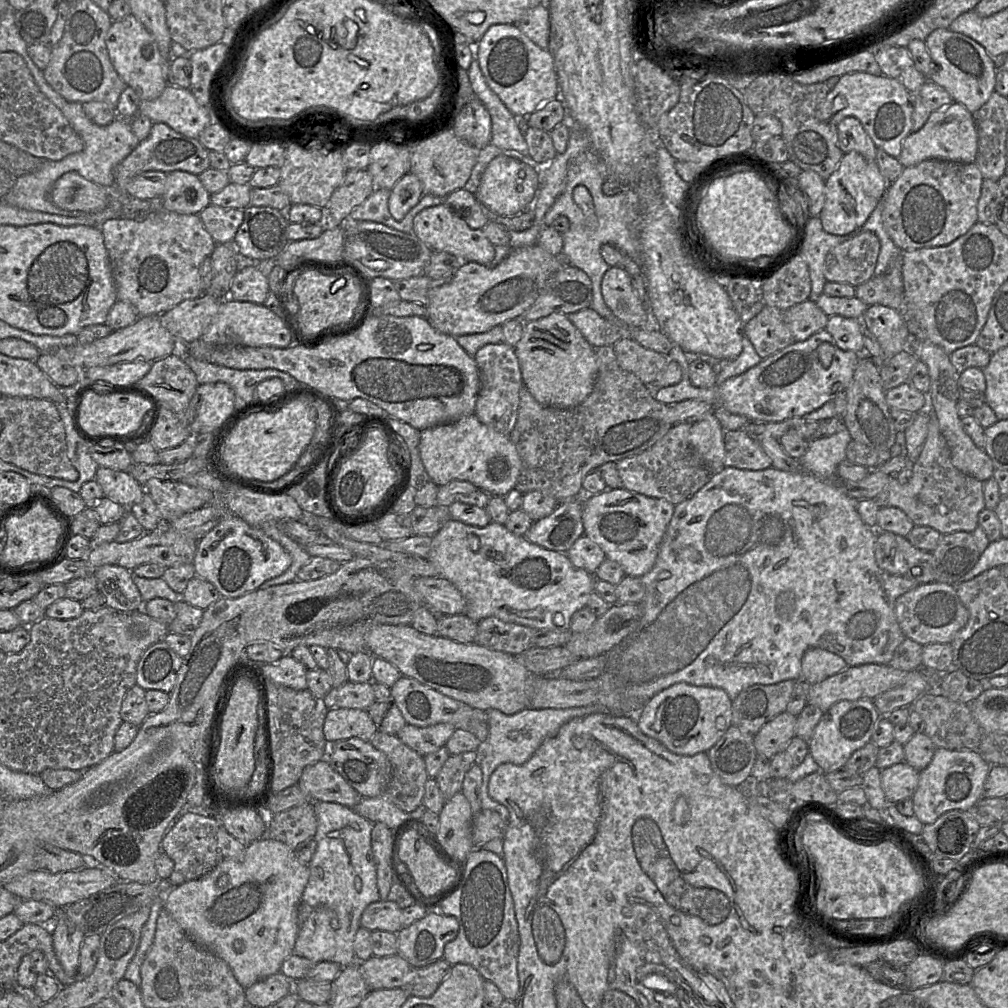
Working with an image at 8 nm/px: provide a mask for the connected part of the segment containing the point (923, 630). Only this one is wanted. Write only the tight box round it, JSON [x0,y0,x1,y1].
[895,583,969,646]

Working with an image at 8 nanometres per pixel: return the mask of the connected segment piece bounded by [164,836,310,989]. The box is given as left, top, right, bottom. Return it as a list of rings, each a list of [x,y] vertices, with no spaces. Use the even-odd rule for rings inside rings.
[[[265,836],[246,846],[242,861],[226,859],[206,875],[188,881],[177,887],[173,887],[164,895],[164,909],[166,909],[171,917],[179,924],[190,940],[224,960],[230,966],[237,981],[244,989],[247,989],[256,982],[280,972],[283,962],[294,953],[294,945],[298,935],[299,907],[302,903],[302,895],[308,883],[309,876],[310,871],[308,865],[303,865],[298,861],[295,856],[295,850],[289,848],[286,844],[278,840]],[[225,876],[228,878],[228,884],[225,887],[220,887],[218,881],[221,877]]]

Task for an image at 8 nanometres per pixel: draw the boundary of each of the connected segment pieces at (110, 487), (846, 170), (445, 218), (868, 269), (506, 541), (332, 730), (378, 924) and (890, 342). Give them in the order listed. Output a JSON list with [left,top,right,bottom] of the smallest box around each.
[[95,466,144,509],[819,151,889,235],[413,203,495,265],[825,231,880,287],[427,519,596,631],[323,708,377,744],[360,901,402,933],[861,304,910,359]]

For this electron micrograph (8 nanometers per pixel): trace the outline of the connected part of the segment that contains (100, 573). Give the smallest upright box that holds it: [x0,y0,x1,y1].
[93,565,144,612]

